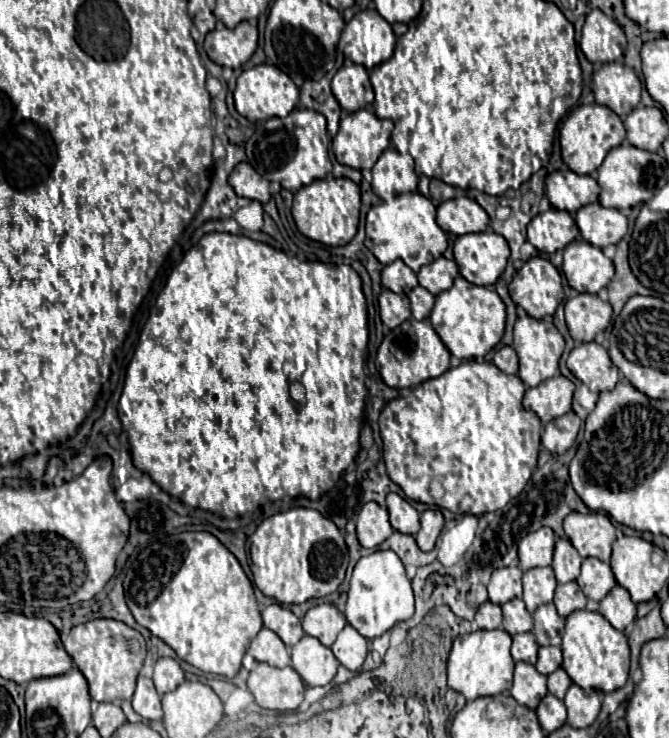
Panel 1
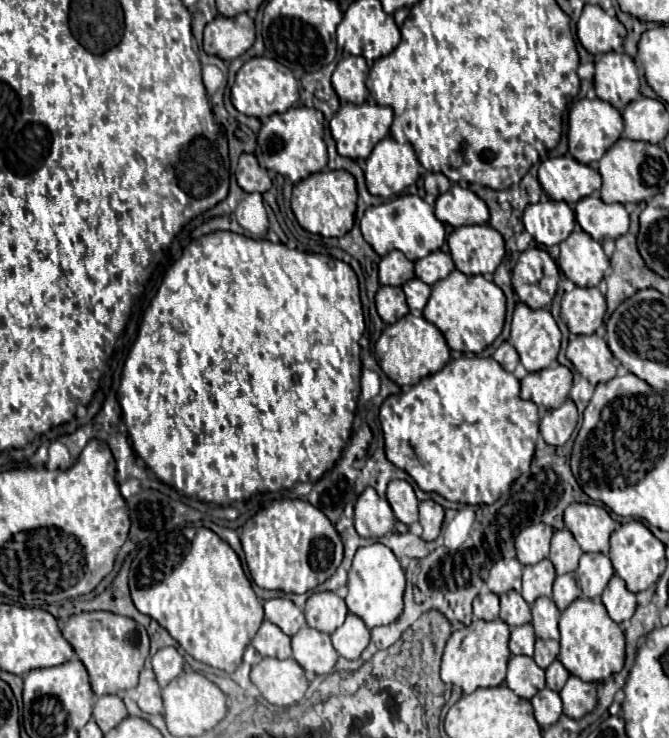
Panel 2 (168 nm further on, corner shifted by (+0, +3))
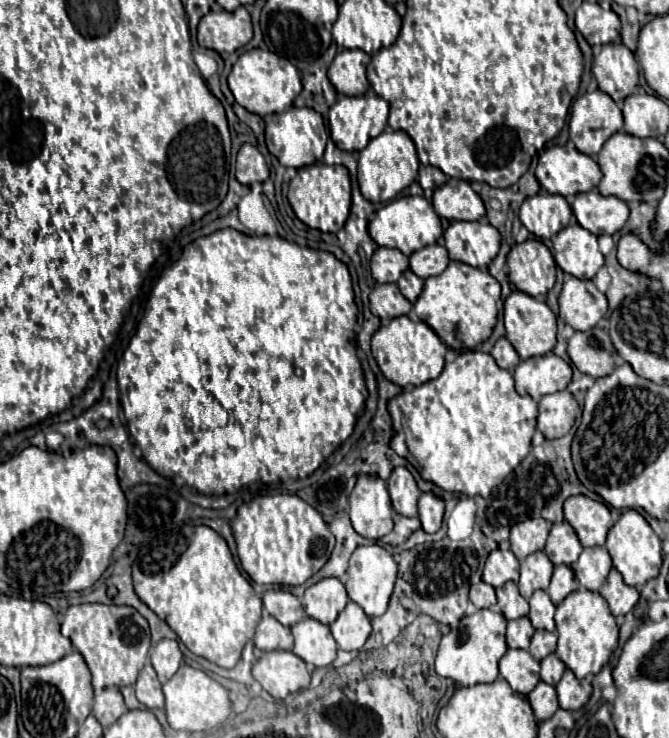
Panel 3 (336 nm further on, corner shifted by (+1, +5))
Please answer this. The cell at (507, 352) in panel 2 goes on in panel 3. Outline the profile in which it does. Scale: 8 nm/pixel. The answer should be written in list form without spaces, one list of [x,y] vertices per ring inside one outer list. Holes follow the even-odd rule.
[[[499,338],[491,350],[491,356],[495,358],[495,362],[507,370],[507,372],[513,372],[515,366],[519,364],[519,354],[515,352],[515,348],[509,344],[507,338]]]

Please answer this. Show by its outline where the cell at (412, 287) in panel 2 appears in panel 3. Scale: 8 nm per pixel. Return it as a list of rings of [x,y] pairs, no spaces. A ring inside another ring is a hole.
[[[405,270],[401,274],[401,278],[397,280],[397,286],[401,290],[401,294],[409,300],[409,302],[415,302],[417,296],[421,294],[423,290],[423,280],[419,276],[415,276],[411,270]]]

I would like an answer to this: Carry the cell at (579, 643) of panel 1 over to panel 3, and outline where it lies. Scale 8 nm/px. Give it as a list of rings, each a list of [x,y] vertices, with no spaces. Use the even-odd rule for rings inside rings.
[[[579,588],[571,592],[555,612],[555,626],[557,626],[557,658],[577,676],[585,678],[587,674],[597,674],[611,658],[611,654],[617,648],[619,638],[619,626],[609,612],[609,606],[605,604],[605,598],[599,592],[589,592],[585,588]]]

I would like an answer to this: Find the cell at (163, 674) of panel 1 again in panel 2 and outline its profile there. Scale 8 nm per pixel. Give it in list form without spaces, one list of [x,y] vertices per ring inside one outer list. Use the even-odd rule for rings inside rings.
[[[160,648],[154,656],[152,656],[152,666],[154,666],[154,674],[156,674],[156,682],[160,684],[160,688],[164,688],[170,680],[174,680],[182,668],[184,668],[184,658],[178,654],[176,648]]]

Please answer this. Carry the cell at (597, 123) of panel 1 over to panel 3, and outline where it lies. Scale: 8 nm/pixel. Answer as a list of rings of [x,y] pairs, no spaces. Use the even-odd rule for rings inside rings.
[[[601,90],[585,92],[571,106],[569,134],[579,152],[599,154],[609,136],[623,128],[623,116],[611,96]]]

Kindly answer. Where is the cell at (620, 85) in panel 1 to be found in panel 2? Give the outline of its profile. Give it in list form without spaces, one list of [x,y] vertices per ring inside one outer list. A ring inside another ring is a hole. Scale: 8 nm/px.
[[[610,52],[610,54],[602,54],[596,60],[596,74],[594,74],[594,88],[600,100],[610,102],[616,110],[624,110],[632,100],[640,98],[640,76],[638,76],[638,68],[634,64],[634,60],[628,54],[618,54],[618,52]]]

